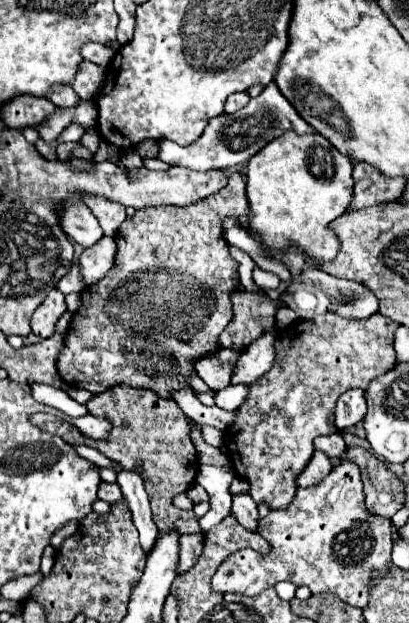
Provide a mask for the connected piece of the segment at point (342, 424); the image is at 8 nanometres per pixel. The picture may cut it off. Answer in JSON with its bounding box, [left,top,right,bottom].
[334,389,364,431]

